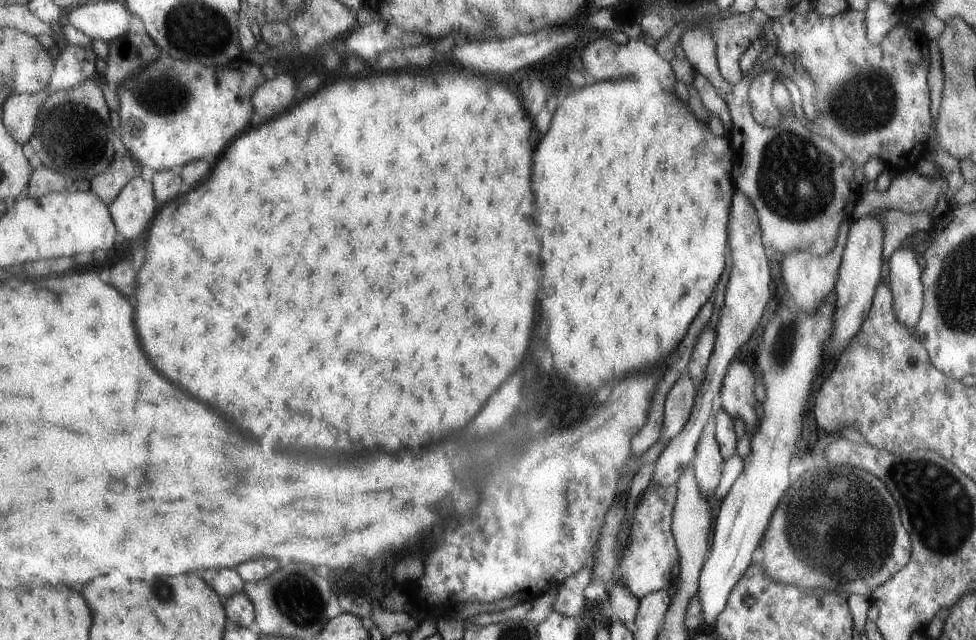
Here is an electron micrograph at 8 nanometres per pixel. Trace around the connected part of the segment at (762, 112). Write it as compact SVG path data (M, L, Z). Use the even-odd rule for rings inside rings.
M769 68L755 76L749 84L749 94L747 94L747 100L749 100L749 108L751 108L751 116L753 120L759 124L759 126L775 126L779 122L779 108L773 106L769 94L771 94L771 86L773 82L777 80L777 74L779 72L771 72Z

